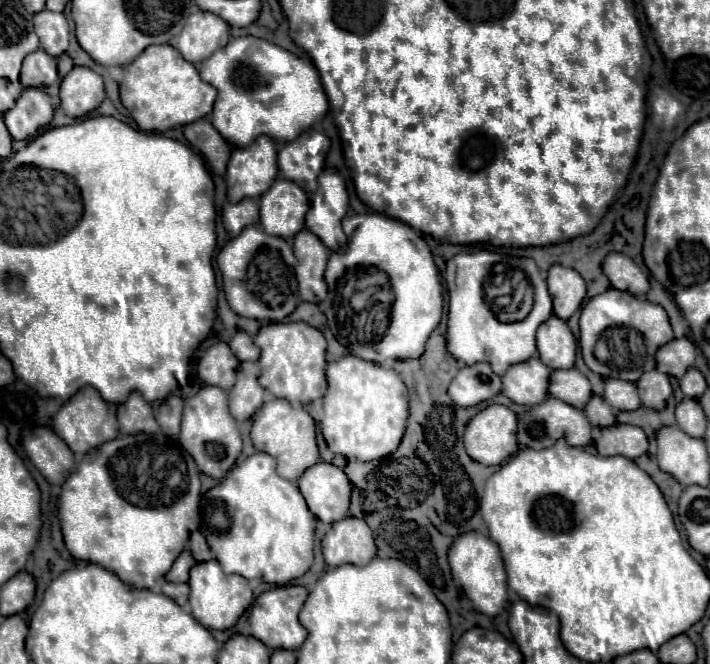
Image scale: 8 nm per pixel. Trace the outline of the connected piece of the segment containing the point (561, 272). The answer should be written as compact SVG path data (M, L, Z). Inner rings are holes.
M553 265L549 269L547 287L553 299L553 313L563 321L567 321L581 307L581 301L585 299L583 277L575 269L563 265Z

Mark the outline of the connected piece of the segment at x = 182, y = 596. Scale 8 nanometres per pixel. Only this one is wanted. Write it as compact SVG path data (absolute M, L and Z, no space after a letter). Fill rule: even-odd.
M165 583L163 593L167 597L175 599L175 603L179 603L181 607L185 607L187 599L189 599L189 585L187 583Z

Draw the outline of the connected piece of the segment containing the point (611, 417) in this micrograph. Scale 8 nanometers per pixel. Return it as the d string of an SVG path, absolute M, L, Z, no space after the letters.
M593 395L585 407L585 415L593 427L611 427L615 425L615 413L613 409L605 403L603 397Z

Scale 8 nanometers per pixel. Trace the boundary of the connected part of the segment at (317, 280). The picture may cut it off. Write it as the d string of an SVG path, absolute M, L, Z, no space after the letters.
M303 229L295 237L293 251L297 257L297 283L299 283L299 295L303 301L321 303L327 297L327 285L325 285L325 267L329 259L327 247L321 243L317 235Z

